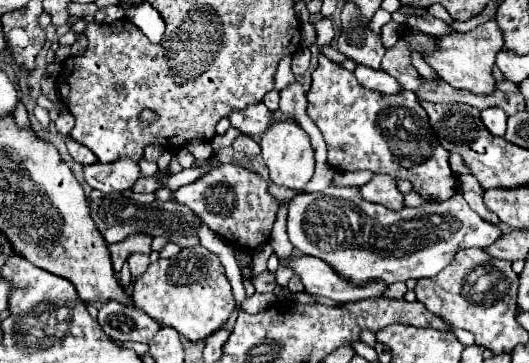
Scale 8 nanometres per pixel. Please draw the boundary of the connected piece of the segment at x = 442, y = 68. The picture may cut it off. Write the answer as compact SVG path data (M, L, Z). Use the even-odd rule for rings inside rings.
M490 16L488 22L472 28L470 32L450 32L436 36L436 50L424 54L424 60L434 68L434 72L454 88L464 88L476 94L488 94L496 90L496 80L492 78L492 66L496 54L502 50L502 32L496 24L496 18Z

